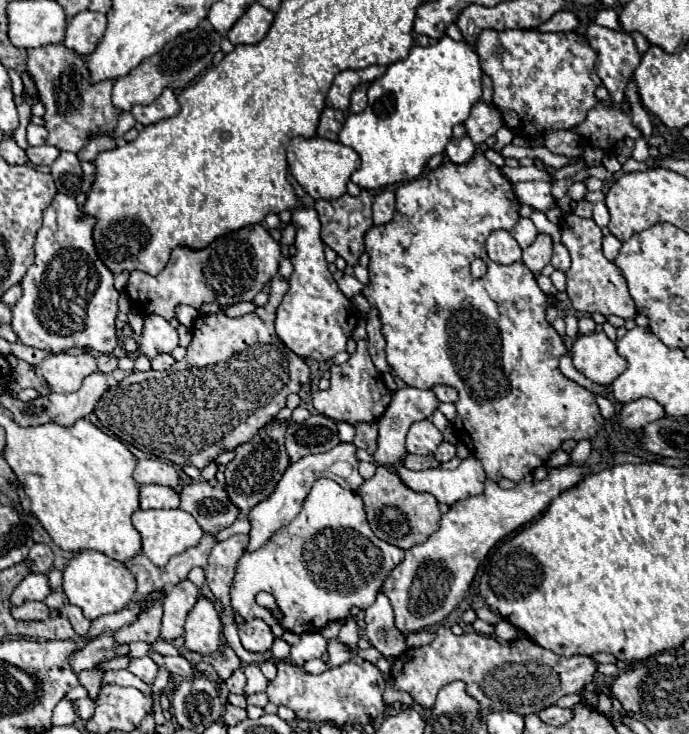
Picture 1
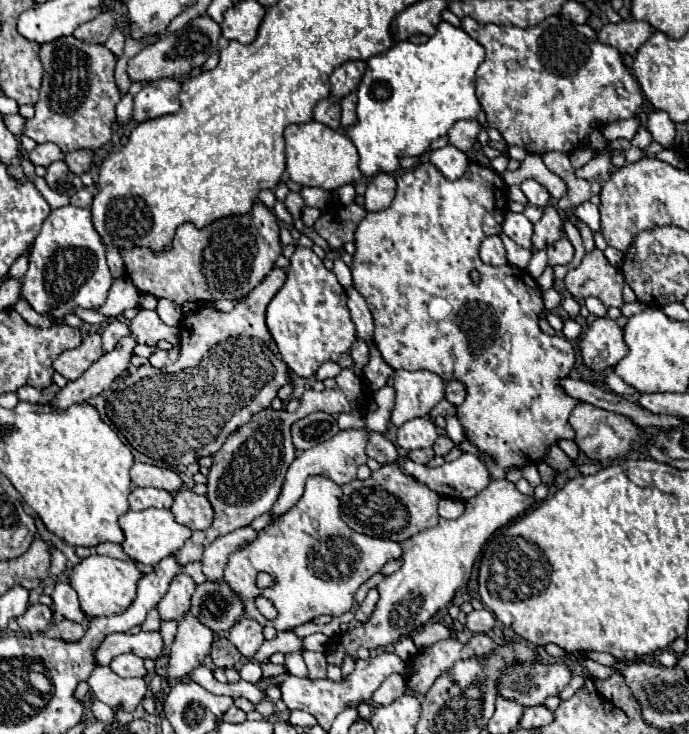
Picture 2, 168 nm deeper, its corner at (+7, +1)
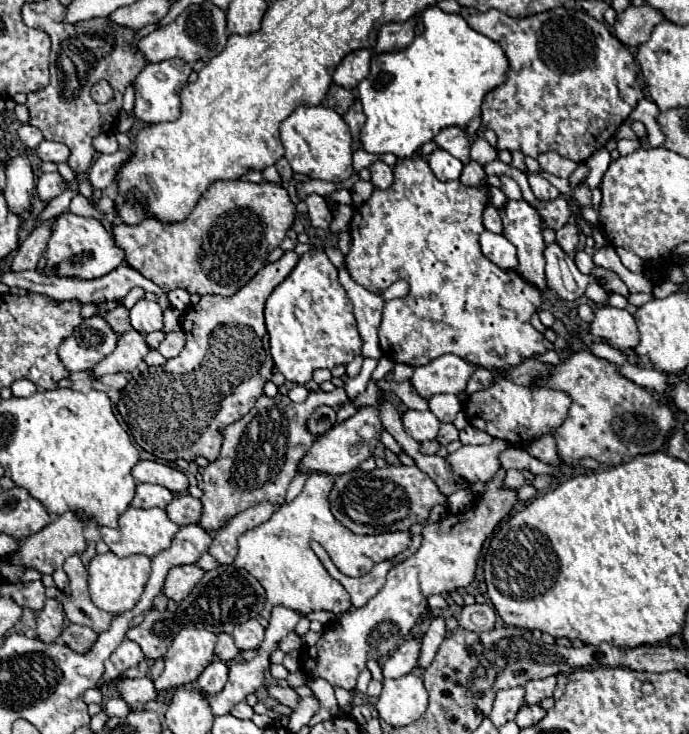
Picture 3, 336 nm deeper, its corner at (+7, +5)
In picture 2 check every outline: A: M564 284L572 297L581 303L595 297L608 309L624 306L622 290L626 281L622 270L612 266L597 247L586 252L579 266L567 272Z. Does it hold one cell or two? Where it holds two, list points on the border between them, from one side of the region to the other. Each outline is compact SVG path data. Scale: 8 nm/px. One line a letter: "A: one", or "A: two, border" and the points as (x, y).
A: one

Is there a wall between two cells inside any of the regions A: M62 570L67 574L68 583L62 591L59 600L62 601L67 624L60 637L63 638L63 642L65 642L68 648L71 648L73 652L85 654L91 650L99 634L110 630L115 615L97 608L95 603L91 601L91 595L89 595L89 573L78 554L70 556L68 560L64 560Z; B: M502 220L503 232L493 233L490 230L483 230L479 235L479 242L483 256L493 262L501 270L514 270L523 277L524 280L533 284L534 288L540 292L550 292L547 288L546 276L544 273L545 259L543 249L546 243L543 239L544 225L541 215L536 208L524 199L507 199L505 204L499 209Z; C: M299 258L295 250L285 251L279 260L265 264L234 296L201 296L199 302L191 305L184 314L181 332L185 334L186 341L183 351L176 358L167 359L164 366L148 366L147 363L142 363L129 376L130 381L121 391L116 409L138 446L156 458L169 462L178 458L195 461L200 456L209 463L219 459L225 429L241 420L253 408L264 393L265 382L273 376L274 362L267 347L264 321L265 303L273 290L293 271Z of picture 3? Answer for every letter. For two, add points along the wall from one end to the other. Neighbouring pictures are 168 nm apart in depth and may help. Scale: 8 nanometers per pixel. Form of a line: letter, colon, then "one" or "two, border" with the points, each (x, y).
A: two, border (67, 622), (88, 626), (97, 635)
B: two, border (502, 233), (516, 248), (518, 270)
C: one

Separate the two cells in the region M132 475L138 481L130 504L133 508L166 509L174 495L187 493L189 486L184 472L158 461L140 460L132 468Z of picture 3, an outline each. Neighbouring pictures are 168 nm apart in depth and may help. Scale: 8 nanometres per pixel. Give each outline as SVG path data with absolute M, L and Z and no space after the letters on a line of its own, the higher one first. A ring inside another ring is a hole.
M140 460L132 468L132 475L138 483L159 484L171 491L173 495L187 493L189 486L184 472L158 461Z
M138 483L136 486L135 497L130 506L133 508L162 508L170 504L174 495L164 486L159 484Z

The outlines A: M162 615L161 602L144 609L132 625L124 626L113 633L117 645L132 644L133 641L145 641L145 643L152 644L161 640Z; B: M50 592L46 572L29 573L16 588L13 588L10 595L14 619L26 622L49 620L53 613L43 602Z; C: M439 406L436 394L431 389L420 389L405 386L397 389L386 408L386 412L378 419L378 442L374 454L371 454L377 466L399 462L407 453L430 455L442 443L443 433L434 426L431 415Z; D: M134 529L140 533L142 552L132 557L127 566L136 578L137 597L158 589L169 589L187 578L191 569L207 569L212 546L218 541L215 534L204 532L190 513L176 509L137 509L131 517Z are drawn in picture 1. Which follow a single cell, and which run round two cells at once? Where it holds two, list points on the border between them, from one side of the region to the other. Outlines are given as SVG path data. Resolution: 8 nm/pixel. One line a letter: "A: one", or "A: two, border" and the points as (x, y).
A: one
B: two, border (43, 601), (32, 600), (13, 606)
C: two, border (429, 418), (416, 420), (409, 427), (404, 437), (404, 446), (407, 452)
D: two, border (205, 532), (194, 546), (188, 547), (172, 556), (161, 566), (155, 564), (142, 552)

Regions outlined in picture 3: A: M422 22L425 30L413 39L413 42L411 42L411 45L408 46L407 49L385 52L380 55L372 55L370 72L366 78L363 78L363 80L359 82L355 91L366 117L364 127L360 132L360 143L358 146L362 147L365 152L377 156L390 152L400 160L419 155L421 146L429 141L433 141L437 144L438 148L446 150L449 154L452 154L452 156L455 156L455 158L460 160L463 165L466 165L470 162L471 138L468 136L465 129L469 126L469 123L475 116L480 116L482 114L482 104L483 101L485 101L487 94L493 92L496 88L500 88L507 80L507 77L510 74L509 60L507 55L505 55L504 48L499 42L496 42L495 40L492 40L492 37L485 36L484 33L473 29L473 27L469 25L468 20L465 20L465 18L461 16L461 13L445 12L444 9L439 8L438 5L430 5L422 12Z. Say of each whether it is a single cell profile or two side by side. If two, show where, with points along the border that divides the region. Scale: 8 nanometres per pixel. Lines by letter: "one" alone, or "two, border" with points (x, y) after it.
A: two, border (464, 130), (457, 125), (443, 127), (432, 140)

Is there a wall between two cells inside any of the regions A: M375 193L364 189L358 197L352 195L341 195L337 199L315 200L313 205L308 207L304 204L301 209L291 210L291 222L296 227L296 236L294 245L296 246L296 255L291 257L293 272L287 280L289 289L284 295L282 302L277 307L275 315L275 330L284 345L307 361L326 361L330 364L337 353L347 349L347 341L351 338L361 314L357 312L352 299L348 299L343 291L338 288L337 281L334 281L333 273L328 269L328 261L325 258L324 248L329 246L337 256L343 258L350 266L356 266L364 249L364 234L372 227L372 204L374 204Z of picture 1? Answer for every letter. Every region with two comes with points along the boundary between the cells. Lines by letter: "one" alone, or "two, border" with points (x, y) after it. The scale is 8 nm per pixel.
A: two, border (312, 206), (320, 223), (319, 237), (325, 245)

